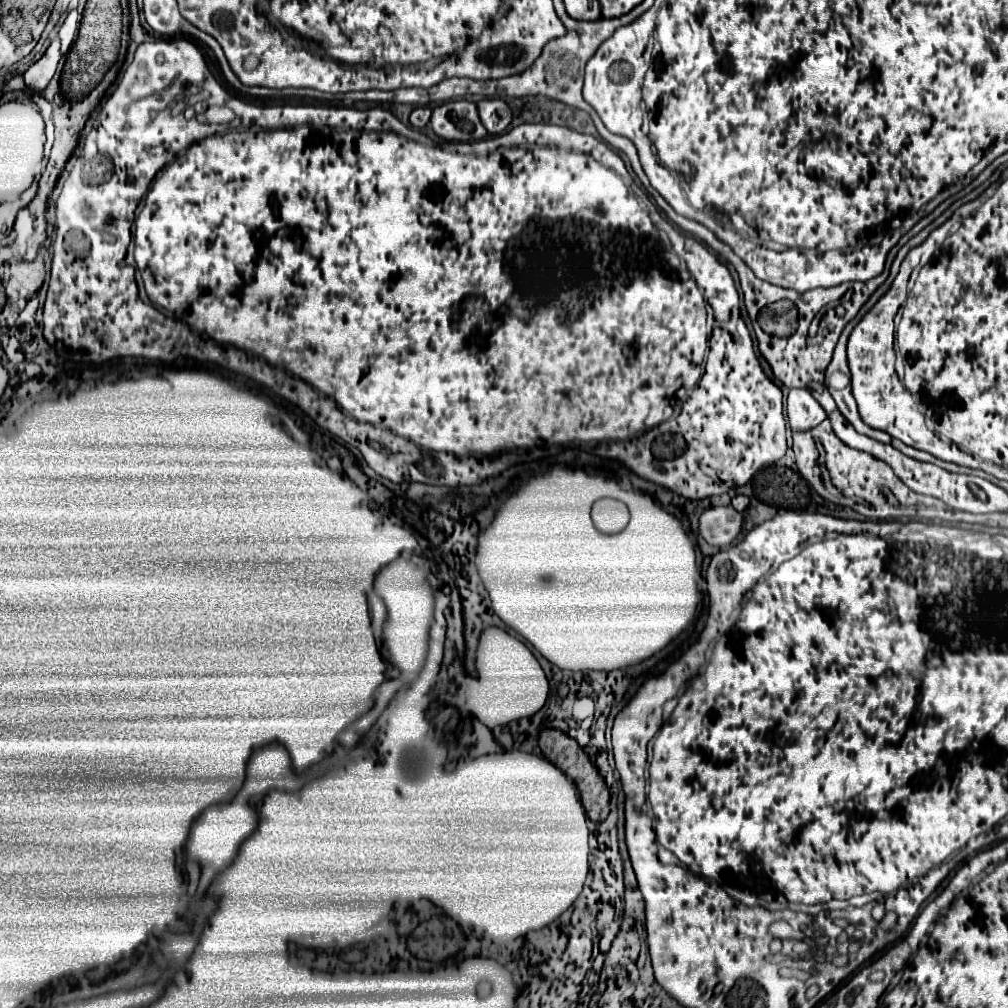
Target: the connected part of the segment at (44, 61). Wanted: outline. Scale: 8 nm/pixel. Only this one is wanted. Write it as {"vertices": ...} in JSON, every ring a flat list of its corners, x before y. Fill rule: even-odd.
{"vertices":[[55,39,55,41,49,45,49,49,45,51,45,55,23,73,23,81,25,81,27,91,31,91,31,93,41,93,41,91,49,85,49,81,53,79,59,59,61,59,59,39]]}

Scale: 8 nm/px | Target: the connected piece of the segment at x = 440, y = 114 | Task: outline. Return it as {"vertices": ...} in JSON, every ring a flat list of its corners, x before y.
{"vertices":[[467,99,447,101,437,105,431,115,433,131,447,141,479,141,487,137,477,105]]}

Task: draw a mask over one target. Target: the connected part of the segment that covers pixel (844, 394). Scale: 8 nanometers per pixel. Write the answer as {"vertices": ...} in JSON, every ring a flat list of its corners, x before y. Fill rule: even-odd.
{"vertices":[[851,321,845,331,841,333,835,351,833,351,833,361,827,367,825,373,825,385,831,393,831,397,835,401,855,401,851,395,851,373,847,367,847,355,845,355,845,347,847,347,847,337,849,337,849,329,855,325,855,321]]}

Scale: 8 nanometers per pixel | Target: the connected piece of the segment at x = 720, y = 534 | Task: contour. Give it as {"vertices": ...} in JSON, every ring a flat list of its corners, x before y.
{"vertices":[[731,505,727,507,711,507,699,517,699,533,717,549,733,545,741,531,741,513,737,513]]}

